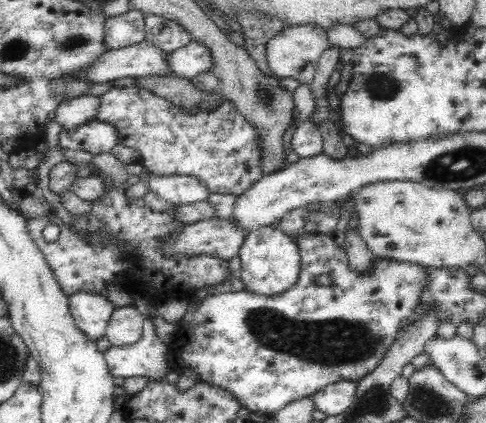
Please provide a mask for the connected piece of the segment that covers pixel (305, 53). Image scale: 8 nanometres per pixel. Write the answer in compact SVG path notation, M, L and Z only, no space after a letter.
M301 25L284 28L282 32L267 42L266 60L271 74L279 79L292 78L301 85L310 84L314 80L316 67L323 51L329 48L327 33L317 25Z

